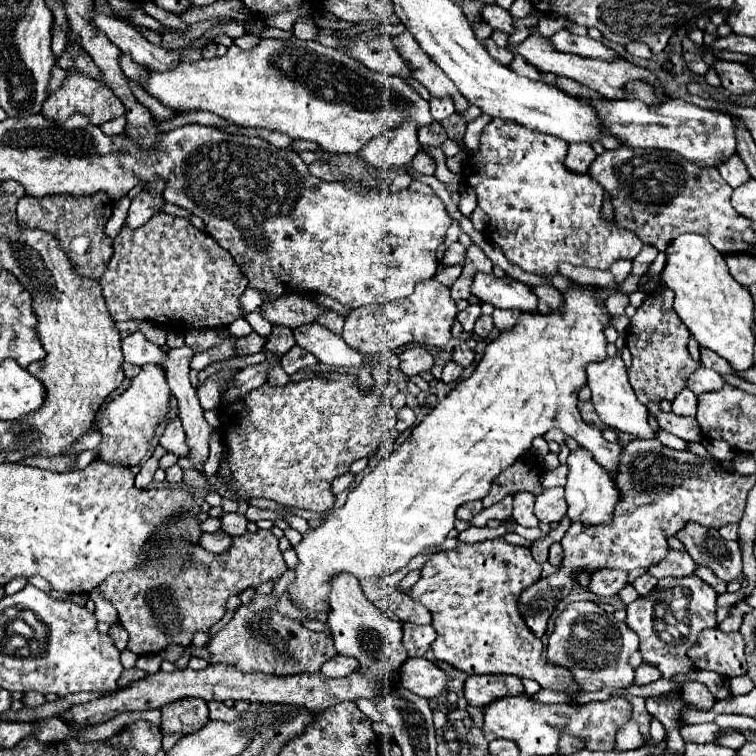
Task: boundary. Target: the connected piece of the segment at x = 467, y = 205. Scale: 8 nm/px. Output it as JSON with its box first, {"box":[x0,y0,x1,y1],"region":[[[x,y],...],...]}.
{"box":[459,187,477,218],"region":[[[466,187],[464,192],[460,194],[459,210],[466,217],[470,218],[471,213],[477,207],[477,196],[472,187]]]}

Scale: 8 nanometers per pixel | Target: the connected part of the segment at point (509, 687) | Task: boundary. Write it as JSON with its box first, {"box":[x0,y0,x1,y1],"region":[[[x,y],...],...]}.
{"box":[465,675,523,707],"region":[[[469,675],[465,681],[465,699],[477,707],[485,707],[503,695],[519,693],[523,693],[523,683],[515,675]]]}

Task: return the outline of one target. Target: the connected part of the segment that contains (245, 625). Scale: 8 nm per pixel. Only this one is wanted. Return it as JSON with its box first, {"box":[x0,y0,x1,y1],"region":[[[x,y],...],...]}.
{"box":[211,593,337,675],"region":[[[273,593],[257,595],[249,605],[241,605],[233,619],[211,639],[211,663],[227,663],[243,673],[263,671],[269,675],[297,675],[315,673],[321,665],[337,655],[333,637],[327,633],[315,633],[303,627],[299,621],[289,619],[277,611],[277,601]]]}

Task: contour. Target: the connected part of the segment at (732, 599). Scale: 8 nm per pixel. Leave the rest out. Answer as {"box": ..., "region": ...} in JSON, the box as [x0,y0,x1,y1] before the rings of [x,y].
{"box":[717,577,747,607],"region":[[[743,577],[743,585],[741,586],[741,589],[735,593],[726,592],[723,593],[723,595],[719,595],[717,597],[717,607],[733,607],[735,603],[739,600],[744,600],[744,592],[747,588],[747,579]]]}

